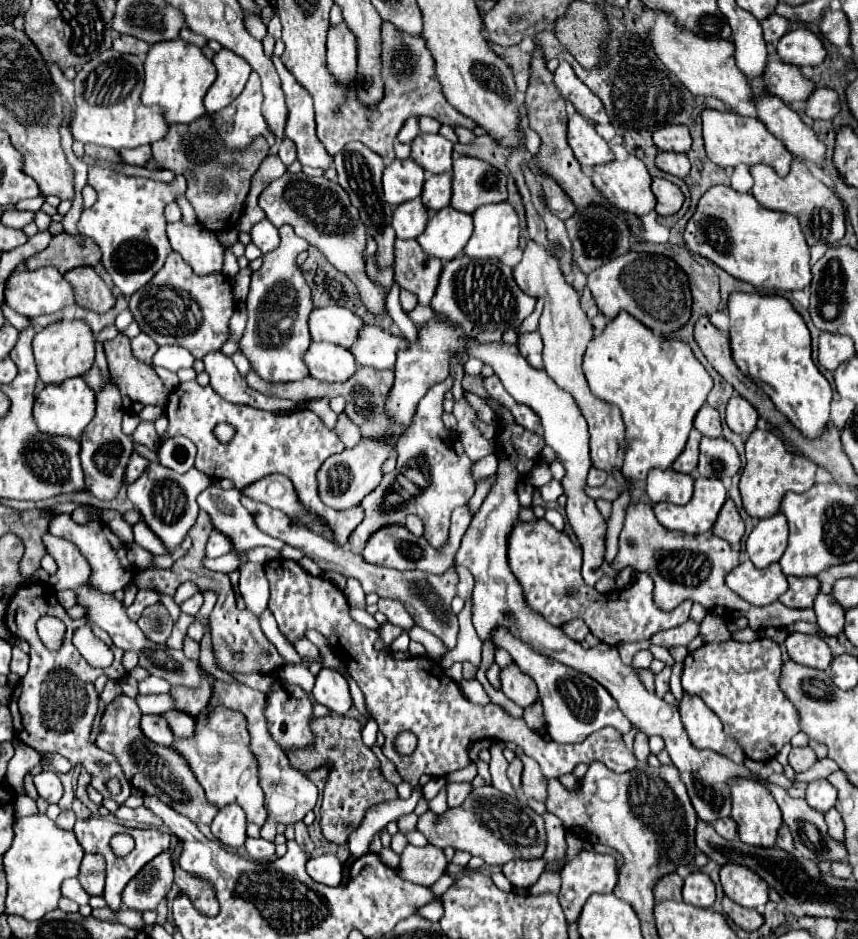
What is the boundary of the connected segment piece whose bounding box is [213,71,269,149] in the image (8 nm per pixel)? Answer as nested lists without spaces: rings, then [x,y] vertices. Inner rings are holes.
[[[255,71],[243,89],[243,93],[223,111],[215,113],[215,127],[229,149],[245,149],[255,137],[269,131],[261,115],[263,91],[261,81]]]

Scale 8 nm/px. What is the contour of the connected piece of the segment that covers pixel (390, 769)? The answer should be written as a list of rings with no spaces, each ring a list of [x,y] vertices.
[[[375,743],[373,747],[371,747],[371,751],[377,755],[377,759],[381,761],[381,773],[383,773],[383,777],[387,779],[387,781],[391,781],[393,785],[399,785],[401,783],[401,777],[399,777],[399,773],[397,773],[397,769],[395,769],[395,765],[383,755],[383,751],[381,751],[381,747]]]

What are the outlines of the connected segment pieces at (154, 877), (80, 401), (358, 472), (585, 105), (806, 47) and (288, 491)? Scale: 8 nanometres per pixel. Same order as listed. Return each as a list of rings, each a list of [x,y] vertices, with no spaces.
[[[171,835],[171,847],[159,853],[155,861],[149,861],[125,887],[123,905],[131,909],[157,909],[159,901],[169,893],[173,885],[173,849],[177,847],[177,837]]]
[[[83,377],[67,379],[61,385],[45,385],[45,389],[37,395],[33,407],[33,417],[43,433],[65,435],[71,439],[79,439],[79,433],[83,433],[93,415],[95,415],[95,393],[83,381]]]
[[[391,437],[389,441],[369,441],[369,439],[361,439],[359,445],[355,449],[345,449],[339,455],[329,457],[319,473],[317,473],[317,489],[321,495],[321,501],[335,509],[335,511],[345,511],[351,509],[355,505],[361,503],[361,499],[365,495],[369,495],[381,481],[381,465],[383,461],[389,457],[389,453],[395,447],[395,439]]]
[[[559,61],[559,67],[555,69],[553,75],[555,75],[555,85],[557,85],[559,93],[573,103],[573,107],[579,115],[583,115],[591,123],[603,123],[603,125],[609,123],[603,103],[575,77],[569,63]]]
[[[795,29],[785,33],[779,43],[777,43],[777,55],[781,57],[783,63],[791,63],[791,65],[819,65],[827,51],[821,43],[821,39],[811,33],[809,29]]]
[[[267,475],[259,481],[255,481],[253,485],[249,485],[247,489],[243,489],[243,493],[255,501],[261,501],[261,503],[267,503],[275,509],[281,509],[283,513],[287,515],[295,515],[299,517],[301,521],[305,521],[315,533],[327,537],[329,541],[333,541],[331,537],[331,531],[327,531],[327,525],[323,521],[319,521],[317,517],[309,517],[309,513],[299,505],[299,499],[297,499],[297,493],[293,489],[293,483],[283,477],[283,475]]]

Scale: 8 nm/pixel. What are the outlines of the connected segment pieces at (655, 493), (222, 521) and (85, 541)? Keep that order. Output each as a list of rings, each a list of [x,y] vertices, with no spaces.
[[[651,469],[647,475],[647,495],[653,503],[669,501],[683,505],[693,495],[693,477],[669,469]]]
[[[209,485],[205,491],[199,493],[197,497],[197,503],[199,507],[211,517],[211,523],[217,531],[221,531],[233,545],[233,551],[239,555],[241,563],[239,565],[245,565],[247,563],[247,551],[255,549],[255,547],[271,547],[271,549],[281,549],[285,543],[279,541],[279,539],[273,539],[271,535],[263,533],[257,525],[255,525],[255,519],[251,517],[251,513],[247,513],[247,509],[241,505],[241,491],[239,489],[221,489],[217,485]]]
[[[59,515],[53,517],[49,521],[49,533],[57,535],[57,537],[65,537],[69,541],[73,541],[81,553],[85,555],[85,559],[91,565],[91,577],[89,577],[89,585],[101,593],[115,593],[119,589],[125,589],[131,581],[133,581],[133,567],[127,561],[127,549],[125,545],[113,535],[113,531],[101,523],[101,521],[93,521],[93,523],[85,523],[85,525],[77,525],[69,515]]]

